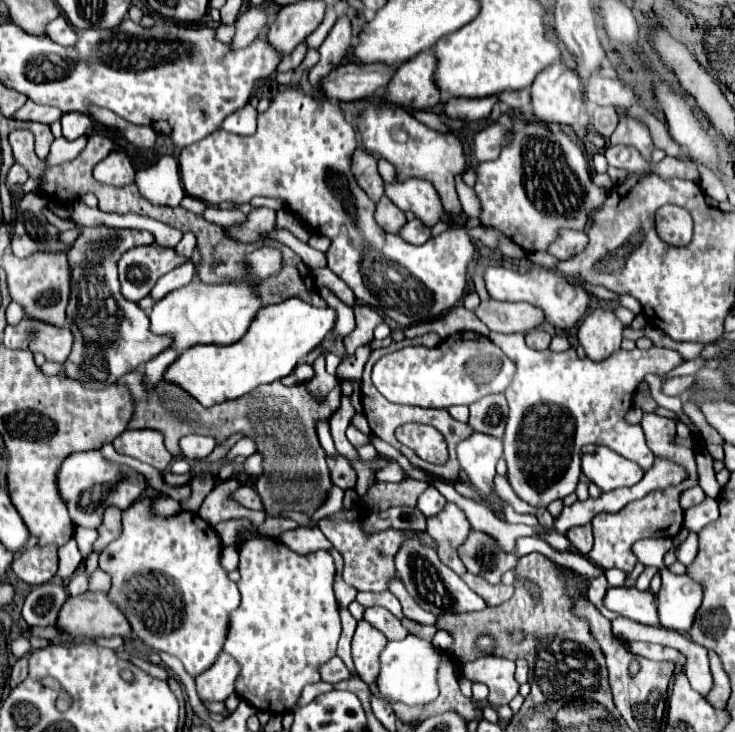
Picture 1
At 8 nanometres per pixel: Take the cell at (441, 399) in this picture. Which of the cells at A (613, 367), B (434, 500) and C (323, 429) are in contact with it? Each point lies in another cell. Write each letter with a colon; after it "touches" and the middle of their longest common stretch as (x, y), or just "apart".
A: touches (508, 358)
B: apart
C: apart

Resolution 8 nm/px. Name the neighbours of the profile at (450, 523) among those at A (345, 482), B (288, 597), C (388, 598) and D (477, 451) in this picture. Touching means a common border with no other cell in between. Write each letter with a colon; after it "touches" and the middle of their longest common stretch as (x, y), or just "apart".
A: apart
B: apart
C: apart
D: apart

